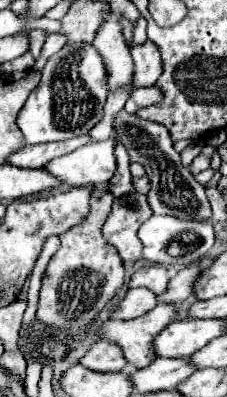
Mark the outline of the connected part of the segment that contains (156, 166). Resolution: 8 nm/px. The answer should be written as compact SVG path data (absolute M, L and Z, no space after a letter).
M120 110L114 118L114 130L118 140L128 150L130 160L140 162L150 176L152 188L148 192L148 204L154 214L170 214L184 220L210 220L210 204L206 200L204 186L200 186L190 170L180 164L180 154L172 148L172 138L164 126Z

